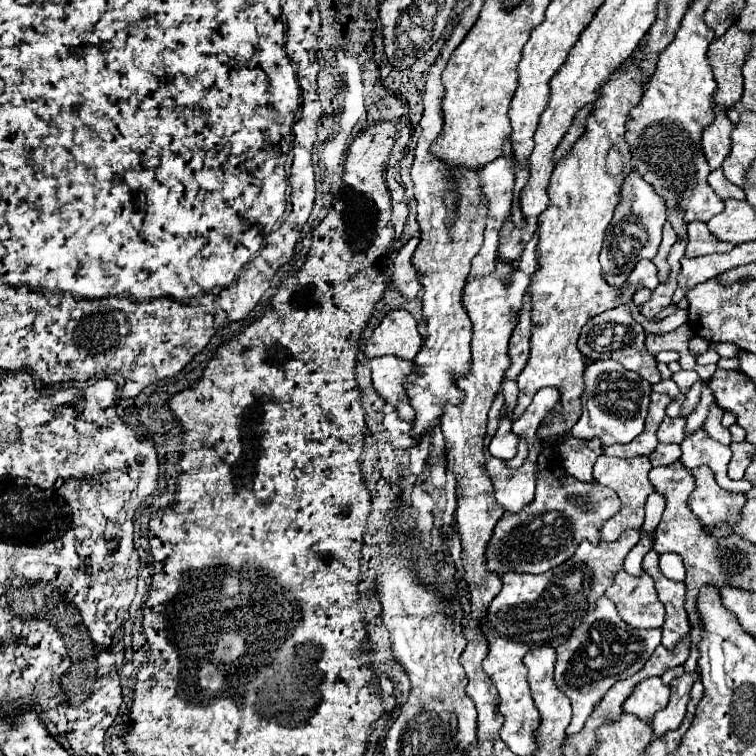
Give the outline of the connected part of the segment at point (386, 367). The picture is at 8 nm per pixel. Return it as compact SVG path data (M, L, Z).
M385 355L369 359L367 365L371 367L371 377L377 393L387 401L393 403L399 417L413 423L415 409L411 405L411 399L405 391L405 379L415 371L415 363L401 359L397 355Z

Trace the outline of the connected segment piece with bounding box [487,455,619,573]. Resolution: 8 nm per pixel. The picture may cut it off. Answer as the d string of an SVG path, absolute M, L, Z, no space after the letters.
M539 455L537 491L531 505L523 507L519 515L503 515L495 527L495 535L487 547L487 567L491 571L515 573L543 573L565 563L579 541L587 539L599 543L599 527L619 511L619 497L609 487L591 481L583 483L563 475L557 459Z

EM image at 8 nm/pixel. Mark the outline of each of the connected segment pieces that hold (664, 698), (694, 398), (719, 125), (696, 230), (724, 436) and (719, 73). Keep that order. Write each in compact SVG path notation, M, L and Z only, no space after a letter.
M651 677L639 683L639 689L623 703L623 711L637 715L641 721L651 723L653 715L669 703L669 687L661 683L661 677Z
M695 383L695 385L687 391L687 401L683 403L683 417L687 417L687 415L691 413L691 407L695 407L695 403L699 401L701 389L703 389L703 383Z
M717 109L715 121L703 129L701 135L701 149L711 169L721 167L723 159L727 157L727 151L731 149L731 131L733 123L727 119L725 109Z
M694 221L687 225L688 243L685 257L693 259L693 257L701 257L701 255L709 255L709 253L727 253L733 249L731 243L719 241L715 239L706 223Z
M713 403L711 411L709 411L707 419L705 419L703 428L715 441L719 441L723 445L729 445L731 443L731 435L729 435L729 429L725 429L721 425L721 417L723 417L723 411Z
M735 25L725 31L725 35L713 39L709 45L709 63L713 77L717 81L717 91L713 95L715 103L721 107L733 107L743 93L743 75L741 67L747 59L751 47L751 33L739 31Z

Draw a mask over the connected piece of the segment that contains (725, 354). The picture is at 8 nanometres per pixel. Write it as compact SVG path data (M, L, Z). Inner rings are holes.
M711 343L709 350L717 351L721 358L735 358L738 356L740 349L732 343Z

